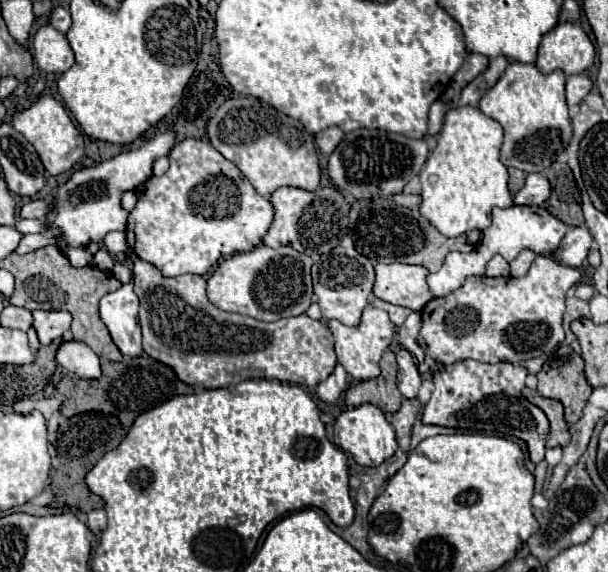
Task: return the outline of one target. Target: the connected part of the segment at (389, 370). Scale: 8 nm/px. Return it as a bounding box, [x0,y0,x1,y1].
[346,351,404,413]

